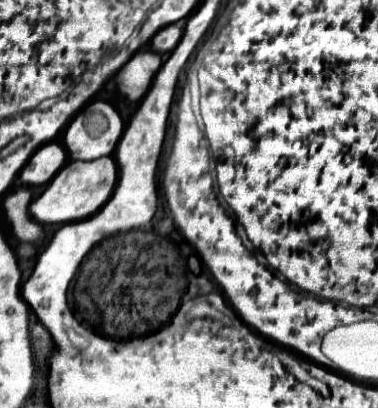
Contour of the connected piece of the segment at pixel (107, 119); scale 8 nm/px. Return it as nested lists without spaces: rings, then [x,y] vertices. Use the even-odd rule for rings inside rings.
[[[91,101],[69,123],[65,131],[65,145],[71,159],[93,161],[115,151],[123,133],[119,113],[105,101]]]

